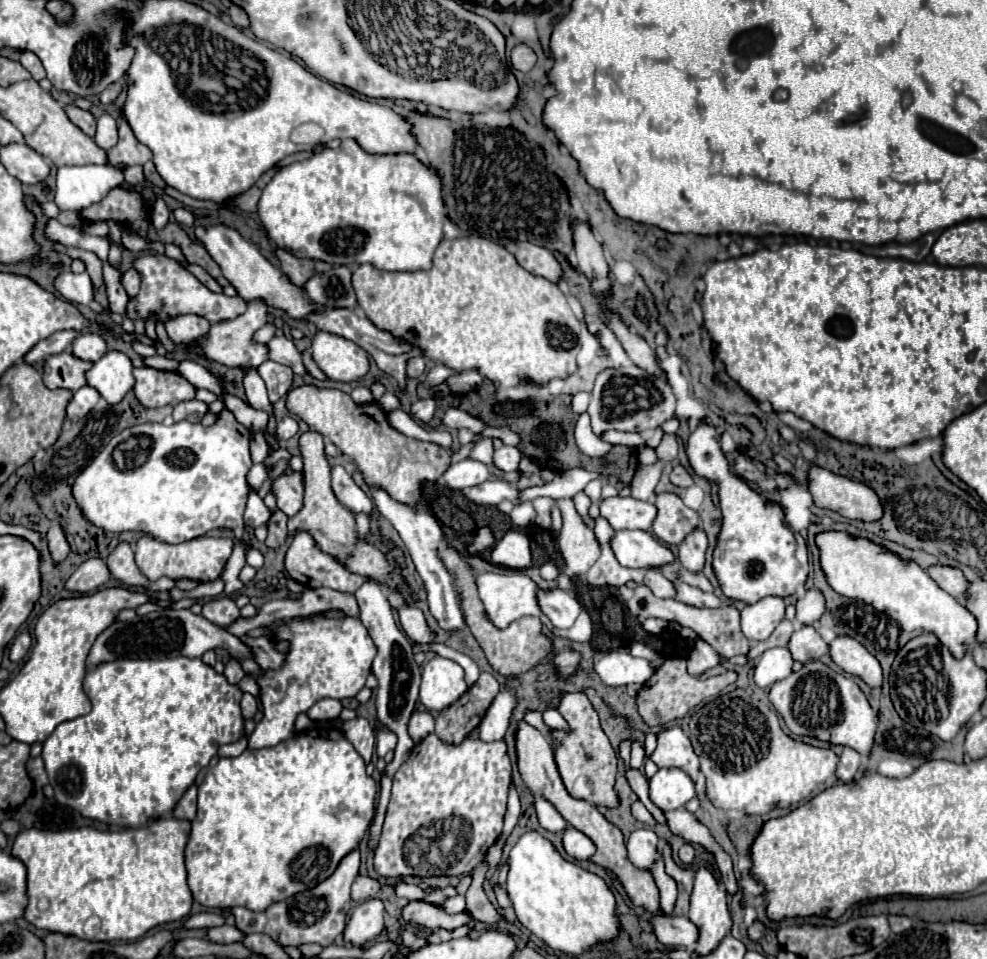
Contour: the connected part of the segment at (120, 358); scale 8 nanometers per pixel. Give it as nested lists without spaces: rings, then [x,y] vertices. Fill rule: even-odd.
[[[108,351],[100,361],[86,373],[88,385],[98,389],[100,395],[110,403],[122,401],[122,397],[134,387],[132,361],[122,351]]]

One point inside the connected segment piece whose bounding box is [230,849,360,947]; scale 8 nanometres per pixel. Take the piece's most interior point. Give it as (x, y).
(318, 916)

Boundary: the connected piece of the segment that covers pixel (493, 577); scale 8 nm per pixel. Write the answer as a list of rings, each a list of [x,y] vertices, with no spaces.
[[[510,569],[509,574],[480,573],[476,577],[480,599],[496,627],[506,627],[508,623],[526,617],[526,615],[542,615],[538,605],[538,587],[522,570]]]

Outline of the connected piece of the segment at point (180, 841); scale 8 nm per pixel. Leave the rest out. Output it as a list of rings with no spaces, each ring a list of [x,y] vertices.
[[[162,817],[144,829],[122,829],[114,833],[98,831],[92,827],[68,831],[20,831],[12,845],[12,855],[24,861],[28,867],[28,907],[24,913],[26,921],[40,929],[74,935],[80,939],[136,941],[156,925],[188,917],[194,903],[186,883],[188,873],[184,865],[184,847],[188,843],[190,827],[190,821]]]

